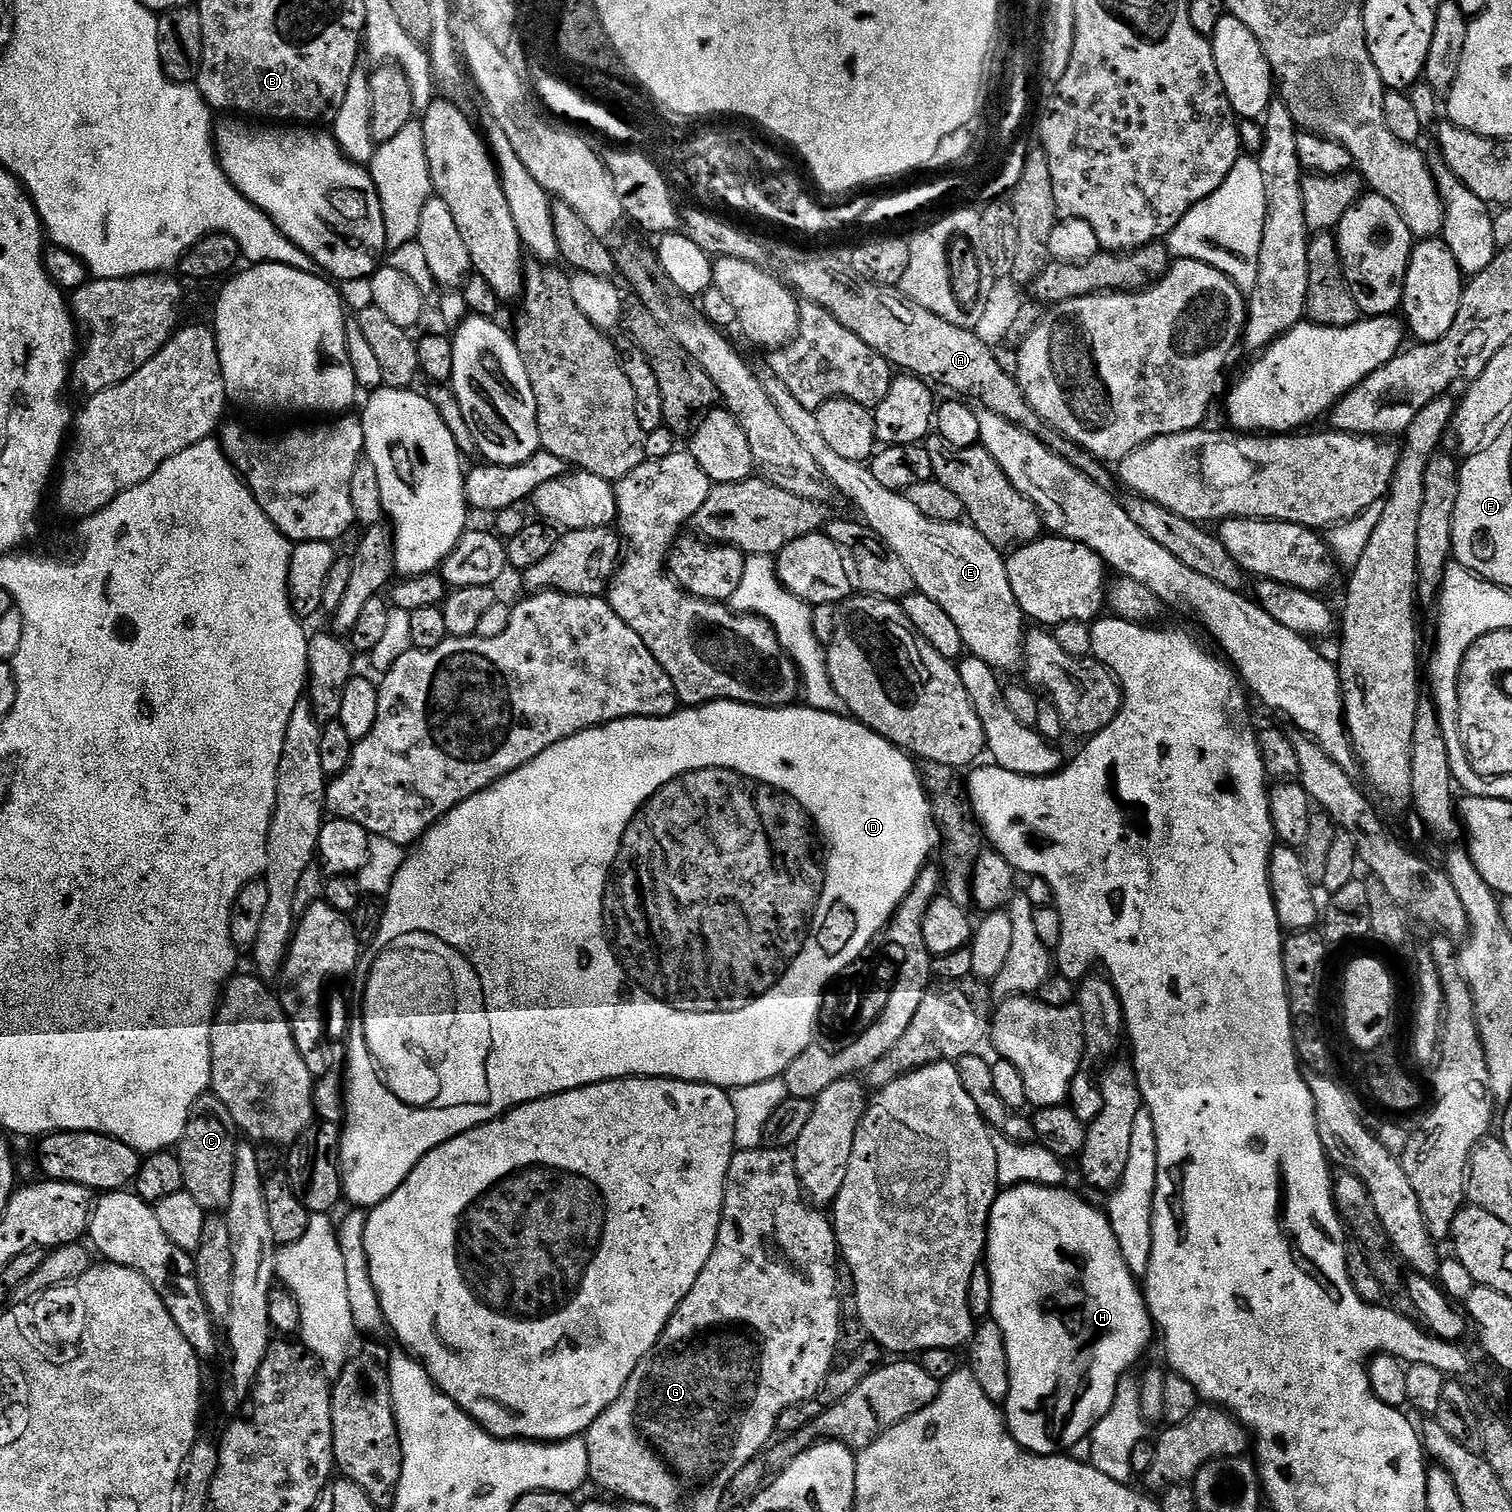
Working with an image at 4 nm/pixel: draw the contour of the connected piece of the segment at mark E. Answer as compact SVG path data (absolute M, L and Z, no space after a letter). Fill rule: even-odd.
M769 379L766 387L770 398L778 406L778 412L790 425L790 430L794 430L796 437L802 441L802 446L806 446L806 450L814 454L814 462L818 462L818 466L832 483L833 489L839 495L841 492L842 495L849 496L856 503L857 510L864 515L861 516L863 523L867 524L873 533L887 545L893 556L902 558L902 562L914 578L918 591L933 599L950 618L953 618L954 624L959 628L959 633L962 634L965 649L971 655L987 662L998 672L1014 667L1017 669L1023 663L1026 617L1018 606L1014 590L1010 587L1008 565L1001 549L986 542L986 538L982 538L982 534L978 534L975 530L964 532L963 523L940 524L936 520L927 520L922 510L918 510L918 506L914 506L914 502L910 502L907 495L886 490L886 486L882 486L882 482L874 478L871 467L867 463L850 458L838 458L838 454L830 450L826 438L822 438L822 430L818 427L815 411L802 406L802 402L798 402L798 398L794 398L794 394L790 394L790 390L786 390L786 386L780 380Z

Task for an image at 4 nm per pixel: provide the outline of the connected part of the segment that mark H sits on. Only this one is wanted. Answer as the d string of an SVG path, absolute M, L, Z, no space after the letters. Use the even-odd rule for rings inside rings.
M1019 1184L1017 1188L1003 1189L997 1195L994 1206L992 1207L992 1213L988 1219L988 1243L986 1245L986 1267L990 1274L990 1280L992 1282L992 1314L991 1319L995 1320L996 1325L1002 1330L1002 1334L1006 1338L1006 1358L1008 1359L1008 1365L1010 1366L1010 1394L1008 1399L1004 1401L1002 1405L1002 1411L1004 1413L1005 1420L1008 1421L1008 1432L1020 1443L1020 1447L1032 1452L1036 1456L1055 1456L1057 1453L1064 1454L1074 1446L1076 1442L1086 1439L1090 1436L1093 1428L1098 1426L1099 1420L1103 1416L1111 1411L1112 1404L1115 1401L1116 1391L1120 1385L1121 1380L1125 1376L1129 1375L1131 1364L1136 1364L1140 1360L1140 1355L1148 1348L1148 1343L1152 1340L1152 1332L1154 1336L1154 1321L1152 1315L1148 1313L1148 1303L1144 1300L1144 1294L1141 1285L1138 1283L1137 1277L1133 1276L1130 1266L1126 1266L1126 1258L1122 1258L1122 1250L1120 1249L1120 1243L1118 1238L1114 1234L1112 1229L1112 1223L1108 1221L1107 1211L1095 1208L1092 1204L1087 1204L1080 1196L1075 1196L1072 1192L1067 1192L1067 1187L1061 1186L1059 1188L1046 1188L1041 1184Z

